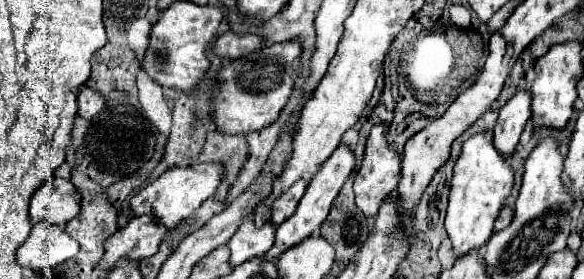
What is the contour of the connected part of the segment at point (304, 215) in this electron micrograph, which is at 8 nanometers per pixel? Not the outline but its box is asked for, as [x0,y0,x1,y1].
[266,145,356,261]

